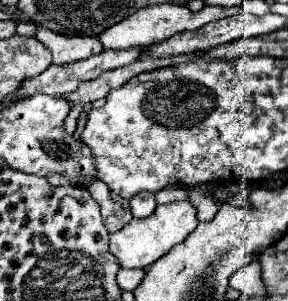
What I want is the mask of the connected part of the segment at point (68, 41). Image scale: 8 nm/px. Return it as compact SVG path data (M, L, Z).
M42 25L36 31L36 39L42 41L52 51L56 65L70 65L104 51L98 37L82 37L82 35L68 37L68 35L60 35L50 29L44 29Z

